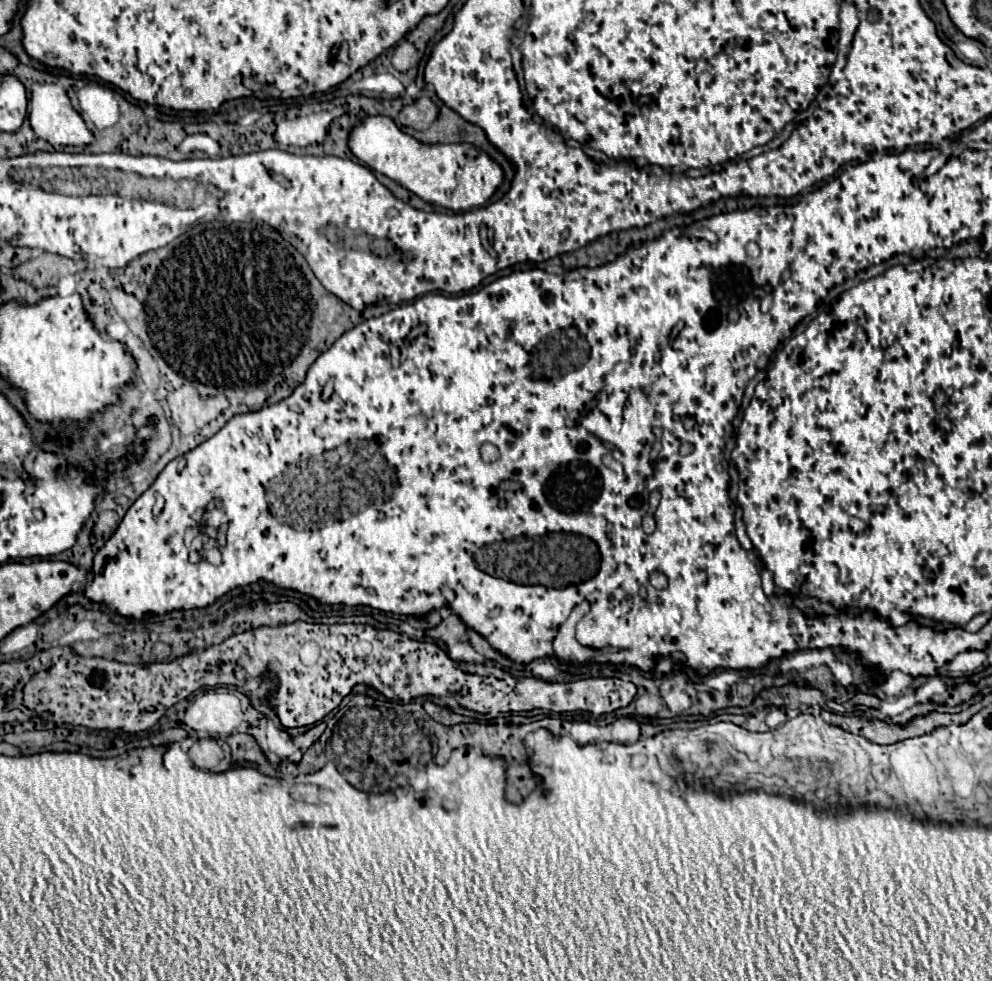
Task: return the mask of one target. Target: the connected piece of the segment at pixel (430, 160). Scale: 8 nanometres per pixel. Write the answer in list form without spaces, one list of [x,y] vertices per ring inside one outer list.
[[[366,116],[348,134],[350,152],[370,170],[392,178],[420,200],[454,212],[482,206],[500,186],[502,168],[472,144],[422,144],[404,134],[388,116]]]

